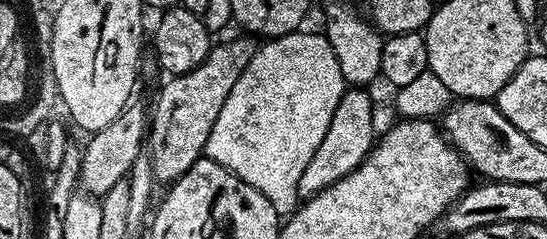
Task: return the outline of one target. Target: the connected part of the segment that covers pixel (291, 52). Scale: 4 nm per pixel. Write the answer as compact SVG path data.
M298 30L289 32L286 36L266 39L258 47L251 62L247 62L247 70L243 70L243 74L239 74L239 82L235 82L231 94L227 94L227 102L223 102L223 110L219 110L219 118L215 118L215 126L211 126L211 134L205 143L204 155L208 159L223 166L231 174L235 174L243 182L250 184L255 190L259 190L259 194L263 194L263 198L267 198L267 202L271 202L271 206L275 206L277 215L281 218L288 218L297 211L299 207L299 178L303 178L303 170L307 170L307 162L311 162L311 158L315 158L315 150L319 150L319 142L323 142L323 134L327 134L327 126L331 126L331 114L335 114L335 106L339 106L341 96L347 90L345 79L339 70L339 62L335 58L335 50L331 50L329 39L320 31L305 31Z

